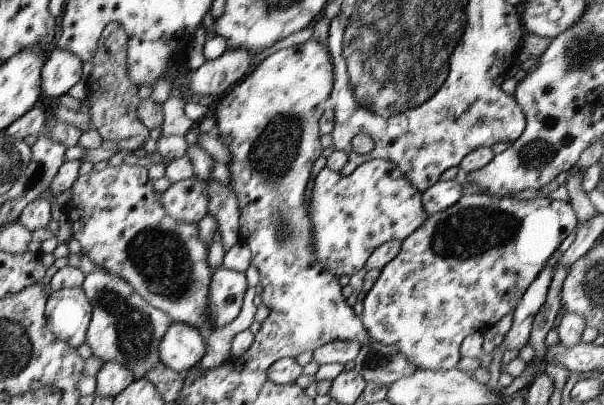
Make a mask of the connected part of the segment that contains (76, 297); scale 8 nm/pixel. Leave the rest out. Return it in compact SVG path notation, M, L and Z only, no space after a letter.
M81 287L51 292L45 301L46 327L73 349L85 343L93 307Z

